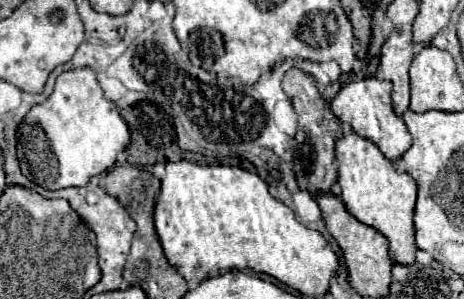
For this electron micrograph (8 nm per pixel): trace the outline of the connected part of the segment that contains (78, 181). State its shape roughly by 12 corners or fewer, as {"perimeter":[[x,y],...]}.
{"perimeter":[[95,70],[63,72],[17,130],[23,176],[87,186],[129,144]]}

